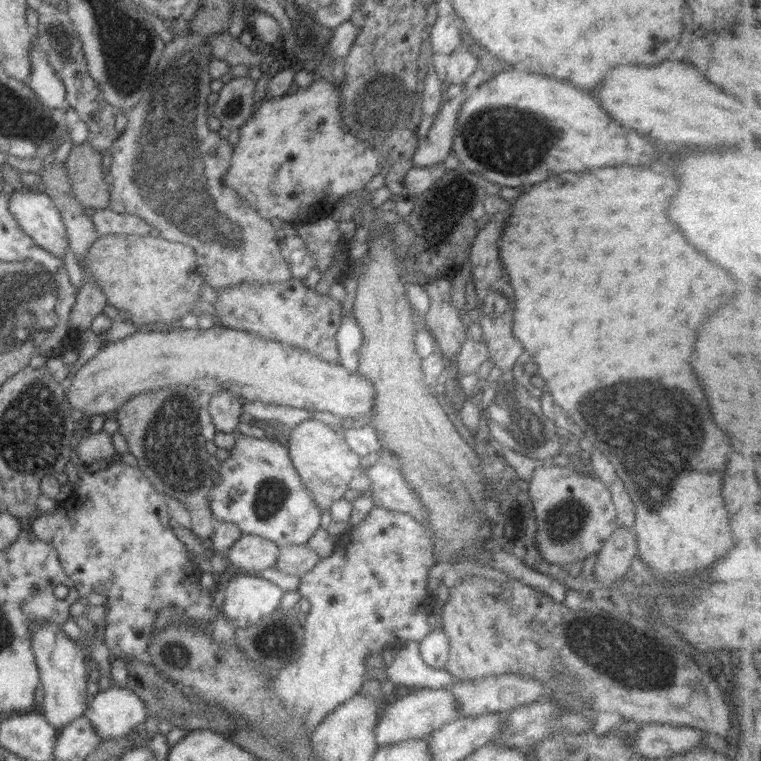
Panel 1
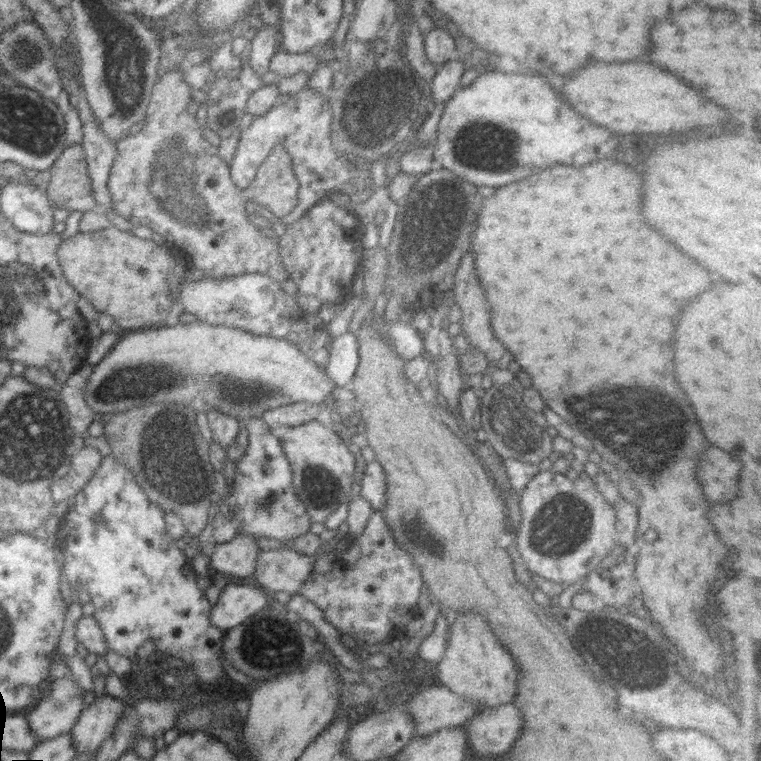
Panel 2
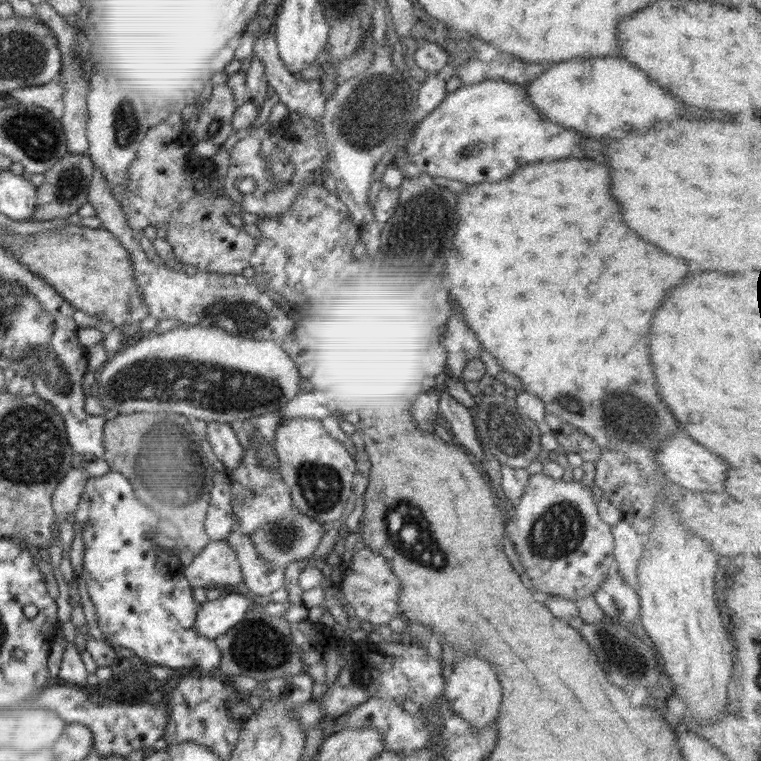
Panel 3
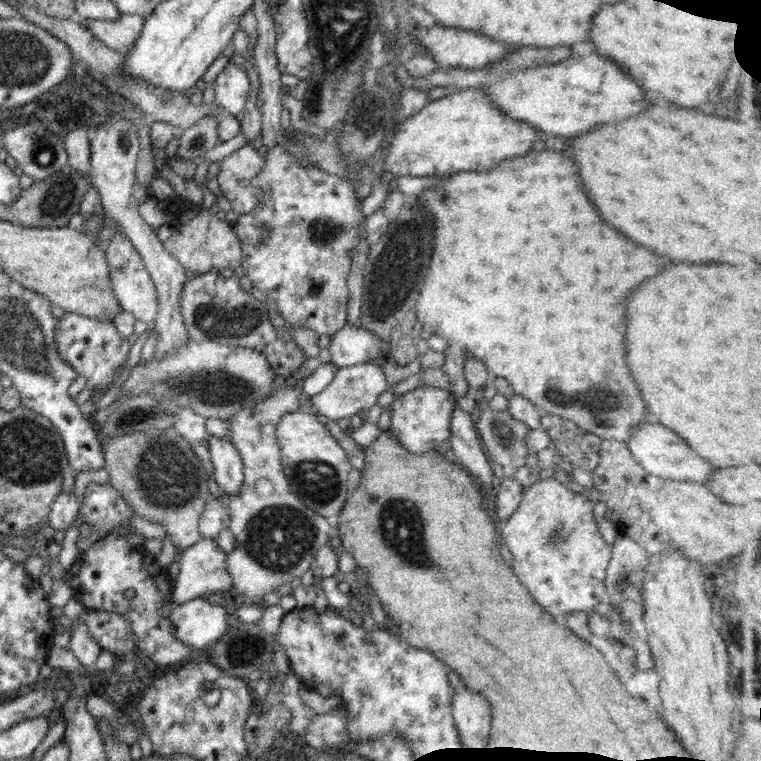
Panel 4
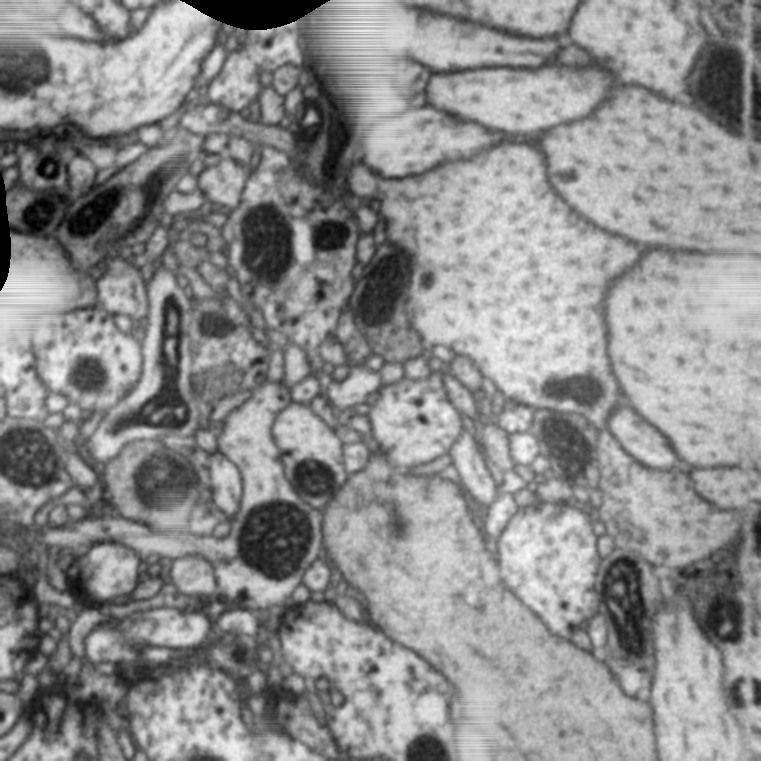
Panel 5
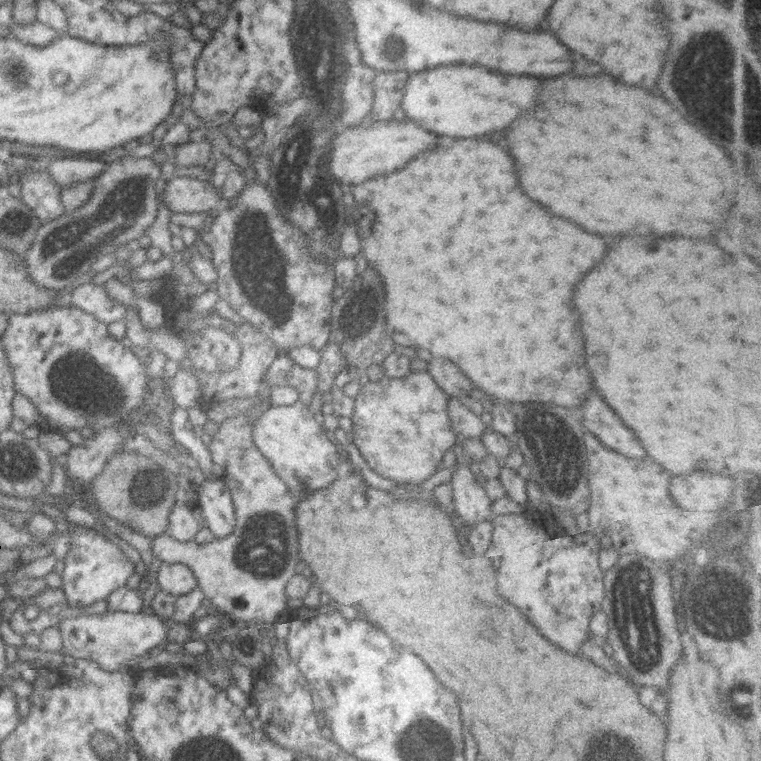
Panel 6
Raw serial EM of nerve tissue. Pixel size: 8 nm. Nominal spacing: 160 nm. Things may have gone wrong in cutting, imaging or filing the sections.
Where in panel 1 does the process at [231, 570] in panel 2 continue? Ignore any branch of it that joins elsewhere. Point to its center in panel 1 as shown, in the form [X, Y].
[253, 554]

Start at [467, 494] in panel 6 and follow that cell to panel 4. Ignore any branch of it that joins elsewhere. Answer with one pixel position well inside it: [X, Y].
[464, 441]

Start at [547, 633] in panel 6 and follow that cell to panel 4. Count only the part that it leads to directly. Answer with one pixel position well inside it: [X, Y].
[558, 553]

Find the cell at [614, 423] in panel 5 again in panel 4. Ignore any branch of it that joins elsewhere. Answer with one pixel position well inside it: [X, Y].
[660, 451]

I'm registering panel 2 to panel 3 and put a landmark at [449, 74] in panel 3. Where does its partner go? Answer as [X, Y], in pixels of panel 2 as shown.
[449, 74]

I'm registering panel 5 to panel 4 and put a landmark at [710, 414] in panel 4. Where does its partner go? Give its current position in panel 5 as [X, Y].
[710, 414]

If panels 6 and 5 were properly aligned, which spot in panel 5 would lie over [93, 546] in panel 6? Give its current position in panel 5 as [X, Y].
[102, 544]

